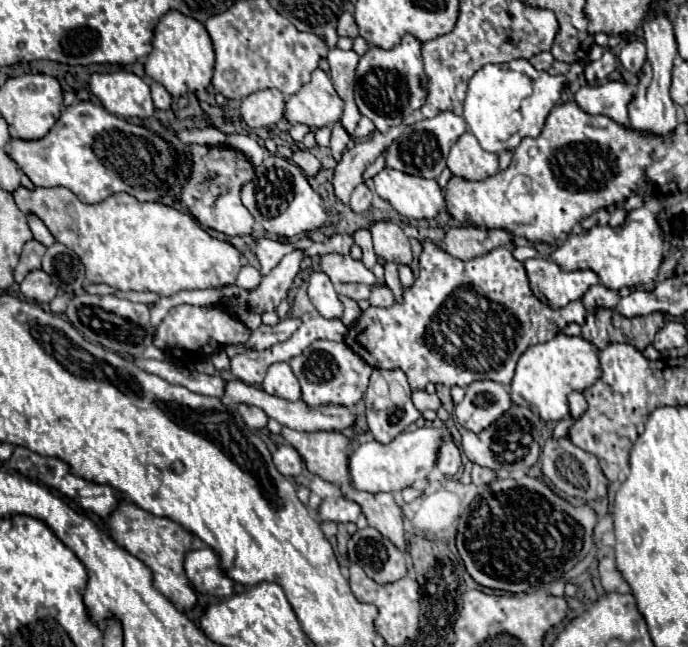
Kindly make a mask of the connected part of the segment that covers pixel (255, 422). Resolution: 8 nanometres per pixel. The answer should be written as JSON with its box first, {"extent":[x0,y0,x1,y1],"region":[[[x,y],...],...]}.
{"extent":[238,405,268,429],"region":[[[238,405],[238,411],[240,411],[244,423],[246,423],[250,429],[262,429],[262,427],[266,427],[266,423],[268,423],[266,413],[264,413],[262,409],[258,409],[258,407]]]}

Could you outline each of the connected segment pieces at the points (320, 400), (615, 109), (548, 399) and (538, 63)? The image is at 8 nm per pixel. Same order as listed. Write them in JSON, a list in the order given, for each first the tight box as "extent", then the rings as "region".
[{"extent":[290,339,372,407],"region":[[[328,339],[314,341],[306,351],[290,361],[292,371],[296,373],[300,385],[302,385],[302,399],[310,407],[318,405],[342,405],[342,407],[354,407],[368,387],[368,379],[372,373],[372,367],[368,363],[362,363],[346,343],[330,343]]]},{"extent":[576,81,634,127],"region":[[[608,81],[604,85],[584,85],[576,93],[576,103],[590,115],[606,115],[628,127],[628,103],[632,101],[634,91],[628,83]]]},{"extent":[510,333,602,421],"region":[[[560,333],[546,343],[530,345],[528,351],[520,357],[516,375],[510,383],[512,403],[522,403],[532,411],[538,411],[544,421],[560,421],[570,415],[568,395],[572,391],[584,391],[592,387],[600,379],[600,375],[602,369],[598,349],[584,337],[568,337]]]},{"extent":[530,53,554,71],"region":[[[542,53],[542,55],[534,55],[534,59],[530,59],[530,63],[538,69],[538,71],[548,71],[554,63],[552,53]]]}]

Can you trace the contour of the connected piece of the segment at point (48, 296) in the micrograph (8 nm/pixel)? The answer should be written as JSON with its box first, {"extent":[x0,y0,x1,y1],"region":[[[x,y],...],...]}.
{"extent":[20,269,58,303],"region":[[[36,269],[24,277],[24,281],[20,283],[20,291],[24,297],[28,297],[32,301],[50,303],[56,297],[58,287],[54,287],[50,275],[46,275],[42,269]]]}

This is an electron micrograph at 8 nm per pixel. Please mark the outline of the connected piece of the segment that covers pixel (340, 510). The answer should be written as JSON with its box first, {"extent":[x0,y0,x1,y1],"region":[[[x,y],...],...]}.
{"extent":[318,495,362,523],"region":[[[344,495],[336,497],[326,497],[318,509],[318,519],[320,521],[334,521],[334,523],[344,523],[344,521],[356,521],[358,515],[362,513],[360,505],[346,499]]]}

